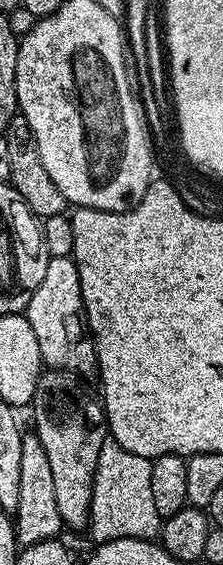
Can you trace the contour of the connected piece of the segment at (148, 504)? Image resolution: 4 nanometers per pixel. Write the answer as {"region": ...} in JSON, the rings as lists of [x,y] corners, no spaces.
{"region":[[[106,440],[99,452],[99,464],[95,472],[95,484],[91,492],[91,516],[87,534],[100,544],[120,538],[156,539],[161,533],[162,518],[155,509],[151,493],[150,459],[127,452],[118,442]]]}

